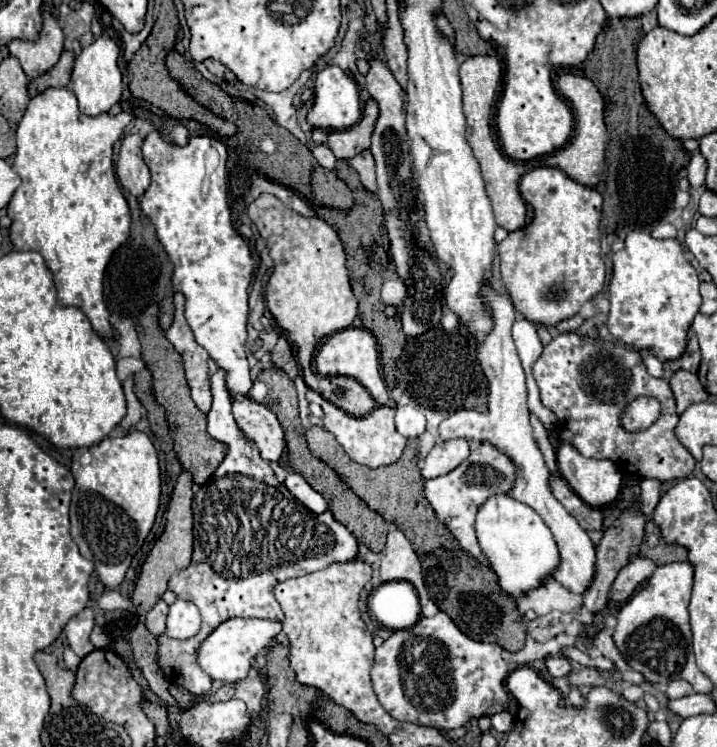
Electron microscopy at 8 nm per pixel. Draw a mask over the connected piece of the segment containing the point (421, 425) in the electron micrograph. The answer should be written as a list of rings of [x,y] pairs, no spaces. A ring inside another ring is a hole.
[[[406,405],[406,407],[396,407],[396,429],[400,435],[406,439],[420,437],[426,429],[426,419],[424,413]]]

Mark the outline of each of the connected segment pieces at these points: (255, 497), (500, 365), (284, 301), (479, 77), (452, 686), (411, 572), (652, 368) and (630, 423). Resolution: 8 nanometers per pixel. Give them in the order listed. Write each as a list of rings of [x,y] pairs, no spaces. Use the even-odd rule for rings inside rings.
[[[218,369],[210,377],[212,387],[212,409],[208,411],[208,433],[210,437],[224,441],[228,445],[228,453],[216,473],[200,487],[200,491],[194,497],[194,555],[192,563],[176,571],[172,579],[168,581],[168,589],[184,601],[192,601],[196,607],[200,607],[202,613],[202,629],[184,641],[170,639],[166,635],[158,637],[158,663],[166,675],[166,679],[172,685],[182,685],[194,695],[204,695],[210,691],[212,679],[198,667],[194,655],[198,647],[202,645],[202,639],[210,635],[218,623],[232,619],[232,617],[256,617],[256,619],[272,619],[282,621],[284,613],[274,597],[274,587],[280,581],[286,581],[290,577],[308,575],[314,571],[320,571],[332,563],[344,563],[358,557],[358,541],[356,537],[334,519],[330,511],[324,511],[320,515],[306,509],[274,475],[268,461],[264,461],[258,453],[258,447],[244,437],[240,427],[236,425],[232,417],[232,401],[224,387],[226,371]],[[264,483],[274,483],[274,491],[270,493],[270,487]]]
[[[486,287],[482,293],[490,307],[492,307],[492,319],[494,319],[494,331],[482,341],[476,343],[476,353],[478,353],[478,361],[484,369],[484,375],[488,379],[489,398],[488,413],[460,413],[456,411],[454,415],[450,415],[440,423],[438,433],[442,441],[448,439],[478,439],[478,441],[490,441],[494,443],[500,451],[506,451],[506,455],[510,455],[510,459],[514,459],[516,467],[518,467],[518,479],[514,483],[512,489],[512,497],[520,503],[526,503],[528,507],[532,507],[542,521],[550,527],[558,549],[560,549],[560,567],[554,575],[554,579],[558,583],[562,583],[570,593],[578,593],[582,595],[596,573],[596,551],[594,551],[594,543],[590,541],[588,533],[578,525],[578,521],[562,507],[562,503],[558,503],[558,499],[554,499],[550,487],[548,487],[548,467],[544,463],[544,457],[536,445],[536,439],[532,435],[532,427],[528,421],[528,407],[526,407],[526,383],[524,383],[524,369],[520,365],[514,341],[512,341],[512,323],[516,319],[516,311],[514,305],[508,297],[498,295],[492,287]]]
[[[262,193],[248,207],[248,215],[266,241],[274,261],[274,271],[266,285],[266,305],[276,323],[286,329],[288,341],[296,347],[306,385],[318,391],[324,399],[330,399],[330,403],[346,407],[350,415],[366,415],[366,411],[372,411],[376,403],[356,379],[336,377],[336,381],[326,381],[312,367],[316,345],[324,337],[340,329],[348,329],[358,315],[358,301],[350,289],[348,269],[344,265],[344,247],[338,233],[324,219],[302,217],[268,193]]]
[[[474,55],[468,57],[460,65],[460,83],[462,83],[462,101],[464,101],[464,115],[466,115],[466,137],[468,143],[482,167],[482,177],[486,181],[486,191],[494,207],[494,217],[500,227],[506,227],[506,231],[522,229],[526,223],[526,205],[522,201],[518,183],[520,177],[526,173],[526,165],[520,161],[508,159],[498,145],[492,139],[490,133],[490,109],[494,103],[494,93],[502,81],[502,66],[500,61],[492,55]]]
[[[438,611],[434,617],[420,617],[412,629],[394,631],[392,637],[388,637],[380,647],[376,647],[376,659],[372,667],[372,685],[378,701],[394,719],[444,731],[458,729],[466,725],[472,717],[480,719],[484,715],[506,711],[506,677],[508,665],[502,659],[502,647],[498,643],[482,643],[466,637],[444,611]],[[434,667],[440,669],[440,679],[422,679],[422,675]]]
[[[392,529],[388,533],[380,575],[382,575],[382,581],[400,581],[400,579],[410,581],[420,595],[422,607],[430,601],[428,591],[424,587],[420,559],[400,529]]]
[[[644,355],[644,365],[646,365],[646,369],[648,369],[650,375],[654,375],[654,377],[664,377],[664,365],[662,365],[662,361],[660,361],[658,357],[654,357],[654,355]]]
[[[640,397],[630,403],[622,415],[622,425],[628,431],[638,431],[650,427],[660,415],[660,405],[652,397]]]

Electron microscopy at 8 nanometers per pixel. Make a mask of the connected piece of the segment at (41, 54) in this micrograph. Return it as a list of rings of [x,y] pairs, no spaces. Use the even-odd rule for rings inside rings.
[[[44,7],[44,27],[40,37],[36,41],[12,41],[8,51],[20,61],[30,79],[44,75],[56,65],[64,51],[64,35],[48,7]]]

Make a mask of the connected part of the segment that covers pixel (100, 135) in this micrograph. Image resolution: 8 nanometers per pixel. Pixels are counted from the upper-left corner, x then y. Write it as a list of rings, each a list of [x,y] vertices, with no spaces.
[[[46,89],[30,101],[16,131],[18,147],[12,167],[22,177],[22,183],[8,203],[8,217],[12,219],[8,231],[10,241],[16,251],[36,251],[44,257],[54,275],[58,301],[62,305],[78,307],[102,339],[112,339],[116,335],[102,295],[104,271],[112,253],[130,237],[130,209],[120,191],[112,165],[114,143],[122,137],[124,127],[130,121],[132,115],[124,111],[116,117],[108,113],[88,117],[80,113],[76,95],[70,89]]]

